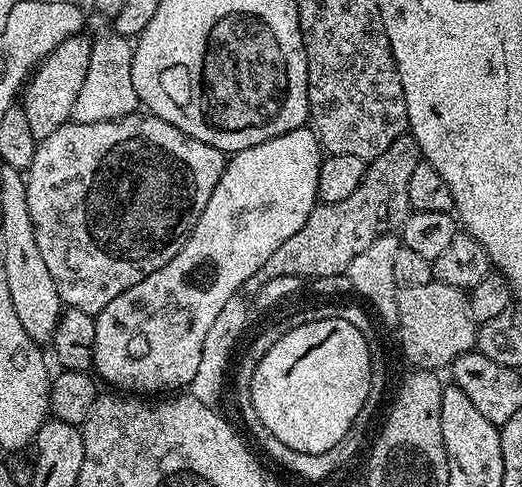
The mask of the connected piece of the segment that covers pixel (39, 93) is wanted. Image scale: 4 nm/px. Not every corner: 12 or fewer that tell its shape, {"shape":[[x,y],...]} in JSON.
{"shape":[[68,36],[37,64],[19,105],[38,141],[70,122],[93,45]]}

